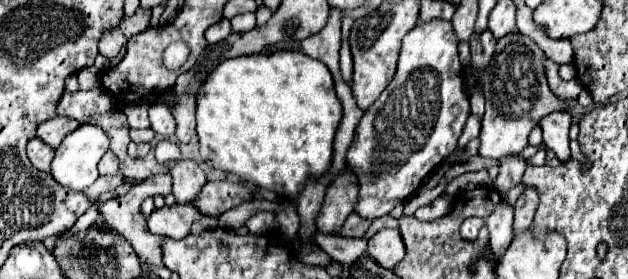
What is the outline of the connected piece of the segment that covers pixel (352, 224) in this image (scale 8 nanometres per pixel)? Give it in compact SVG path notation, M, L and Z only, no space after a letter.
M350 213L348 219L344 221L344 227L340 227L340 231L334 235L338 235L338 237L362 237L366 233L366 229L370 227L370 223L372 221L366 221L360 215Z

